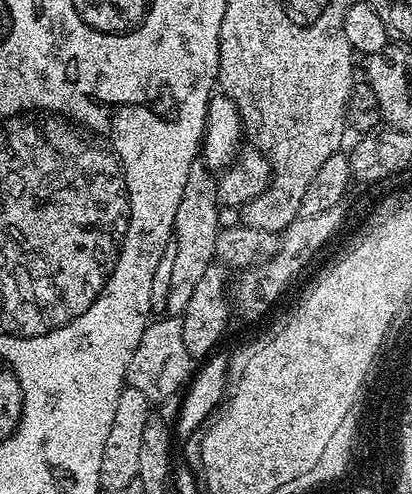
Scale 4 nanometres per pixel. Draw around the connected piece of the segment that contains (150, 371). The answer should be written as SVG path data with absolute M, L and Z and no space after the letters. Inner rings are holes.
M175 315L160 317L163 317L160 321L155 319L148 324L127 368L126 384L132 389L141 391L141 395L145 395L151 403L173 396L179 388L182 390L193 376L193 366L191 367L193 359L185 347L182 320Z

